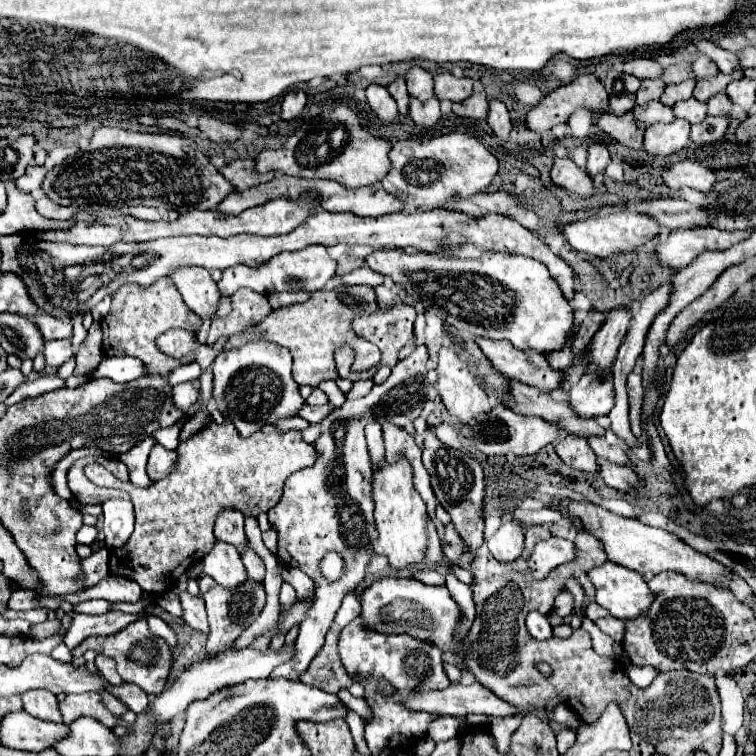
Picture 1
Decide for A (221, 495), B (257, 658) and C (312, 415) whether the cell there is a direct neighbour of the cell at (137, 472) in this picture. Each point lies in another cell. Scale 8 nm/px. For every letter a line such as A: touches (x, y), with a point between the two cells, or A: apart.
A: touches (139, 486)
B: apart
C: apart

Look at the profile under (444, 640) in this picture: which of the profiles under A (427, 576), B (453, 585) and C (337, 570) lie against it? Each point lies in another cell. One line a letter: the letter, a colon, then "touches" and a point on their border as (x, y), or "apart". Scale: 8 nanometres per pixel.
A: touches (425, 582)
B: touches (459, 609)
C: apart

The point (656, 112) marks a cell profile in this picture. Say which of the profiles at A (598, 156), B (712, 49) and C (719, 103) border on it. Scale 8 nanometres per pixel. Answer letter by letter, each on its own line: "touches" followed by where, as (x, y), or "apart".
A: apart
B: apart
C: apart

